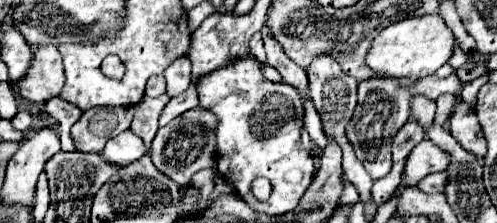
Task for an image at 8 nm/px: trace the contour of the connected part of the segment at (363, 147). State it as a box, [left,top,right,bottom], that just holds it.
[347,73,461,179]

